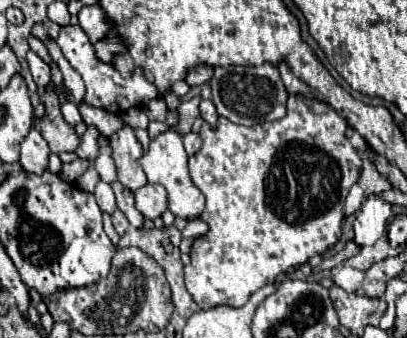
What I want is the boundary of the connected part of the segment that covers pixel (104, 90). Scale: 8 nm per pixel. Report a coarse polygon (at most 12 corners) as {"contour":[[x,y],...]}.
{"contour":[[79,25],[57,45],[83,77],[85,103],[111,113],[157,97],[141,69],[121,77],[101,63]]}

